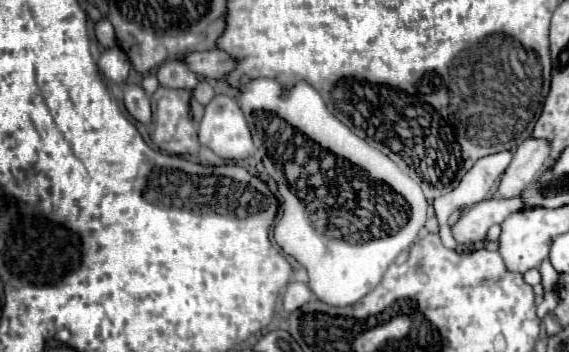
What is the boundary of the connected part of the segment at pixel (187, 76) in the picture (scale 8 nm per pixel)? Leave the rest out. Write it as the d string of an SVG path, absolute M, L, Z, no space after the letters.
M177 59L165 61L159 71L157 71L157 79L163 87L171 87L171 89L193 89L197 85L197 75L193 71L189 71L189 67Z

